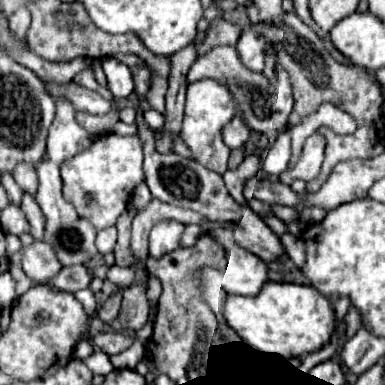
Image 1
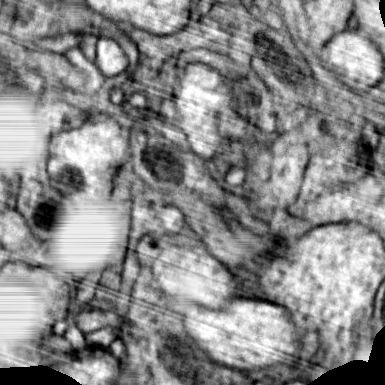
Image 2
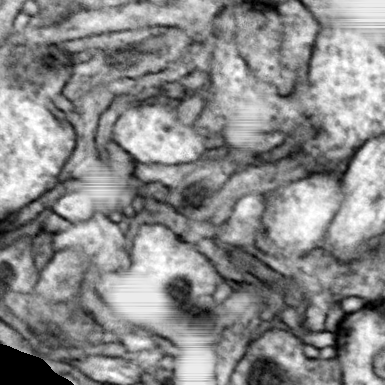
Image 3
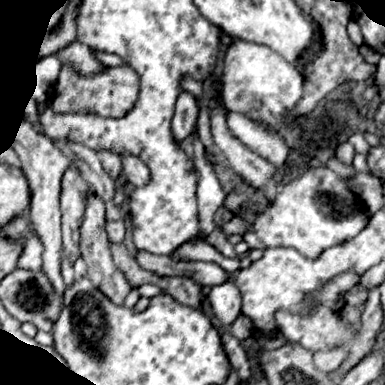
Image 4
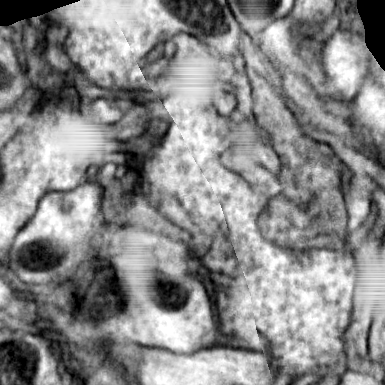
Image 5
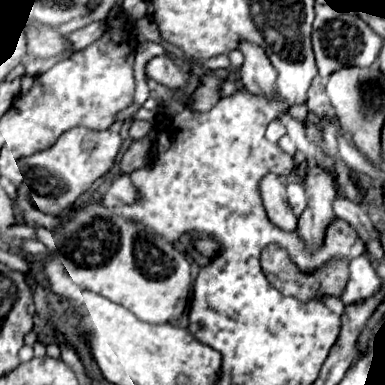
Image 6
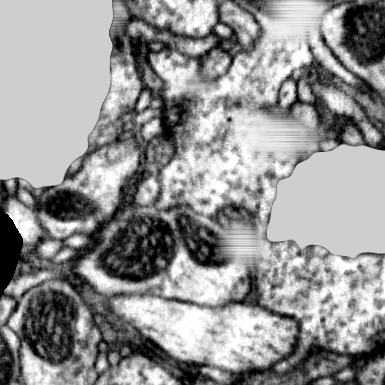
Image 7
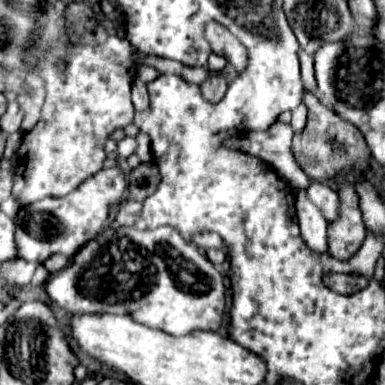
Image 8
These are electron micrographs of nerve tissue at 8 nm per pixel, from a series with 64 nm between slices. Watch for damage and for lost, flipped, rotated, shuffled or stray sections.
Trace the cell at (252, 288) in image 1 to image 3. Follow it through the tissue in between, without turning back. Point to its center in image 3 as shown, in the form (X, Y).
(297, 216)

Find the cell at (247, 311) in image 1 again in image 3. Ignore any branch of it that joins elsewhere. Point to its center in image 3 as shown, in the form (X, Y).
(379, 182)

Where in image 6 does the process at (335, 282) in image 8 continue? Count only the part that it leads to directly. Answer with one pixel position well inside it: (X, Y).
(283, 274)

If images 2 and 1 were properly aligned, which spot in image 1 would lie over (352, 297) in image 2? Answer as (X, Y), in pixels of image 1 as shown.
(378, 274)

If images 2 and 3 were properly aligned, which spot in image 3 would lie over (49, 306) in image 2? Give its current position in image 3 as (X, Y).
(286, 353)

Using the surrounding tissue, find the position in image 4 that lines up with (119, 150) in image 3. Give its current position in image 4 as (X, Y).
(178, 252)

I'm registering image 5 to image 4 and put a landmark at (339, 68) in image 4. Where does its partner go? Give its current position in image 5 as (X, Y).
(114, 371)

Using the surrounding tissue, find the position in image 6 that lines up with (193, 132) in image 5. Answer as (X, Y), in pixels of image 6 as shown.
(234, 145)

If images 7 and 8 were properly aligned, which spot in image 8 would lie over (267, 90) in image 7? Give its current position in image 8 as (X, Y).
(259, 125)

